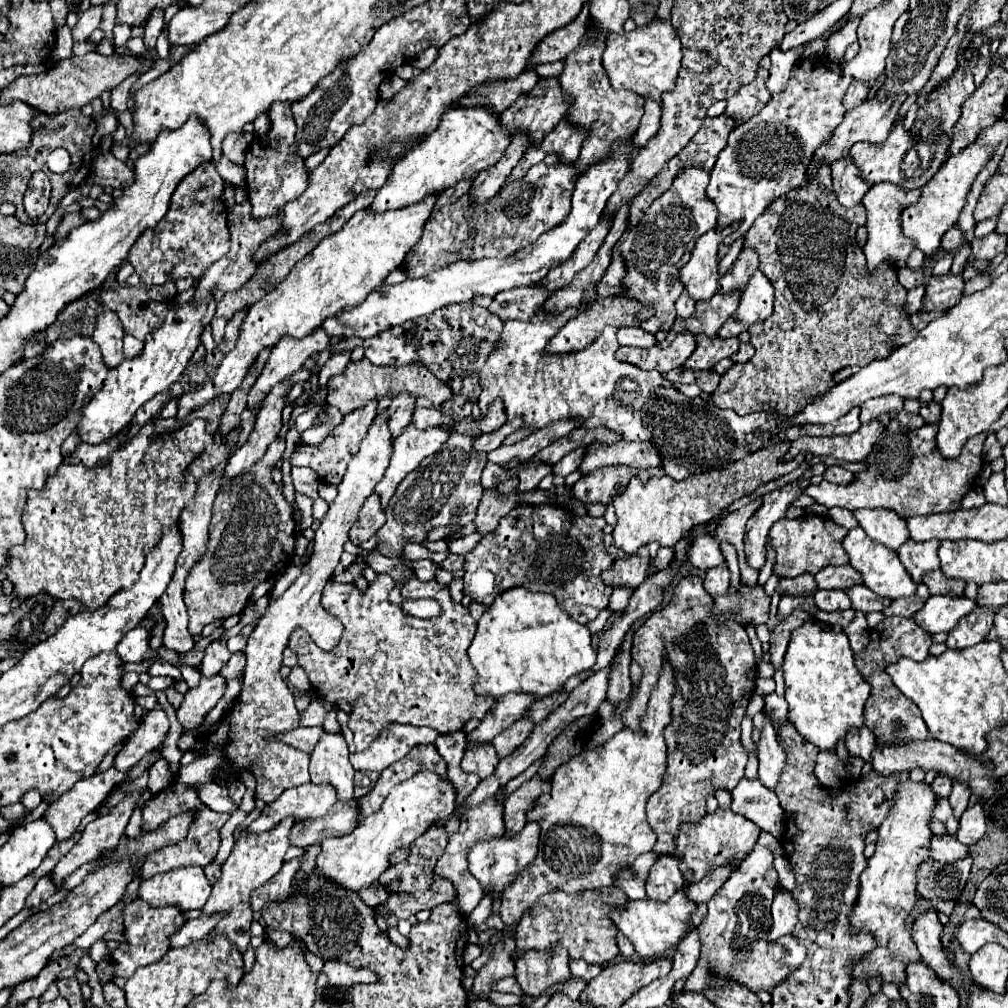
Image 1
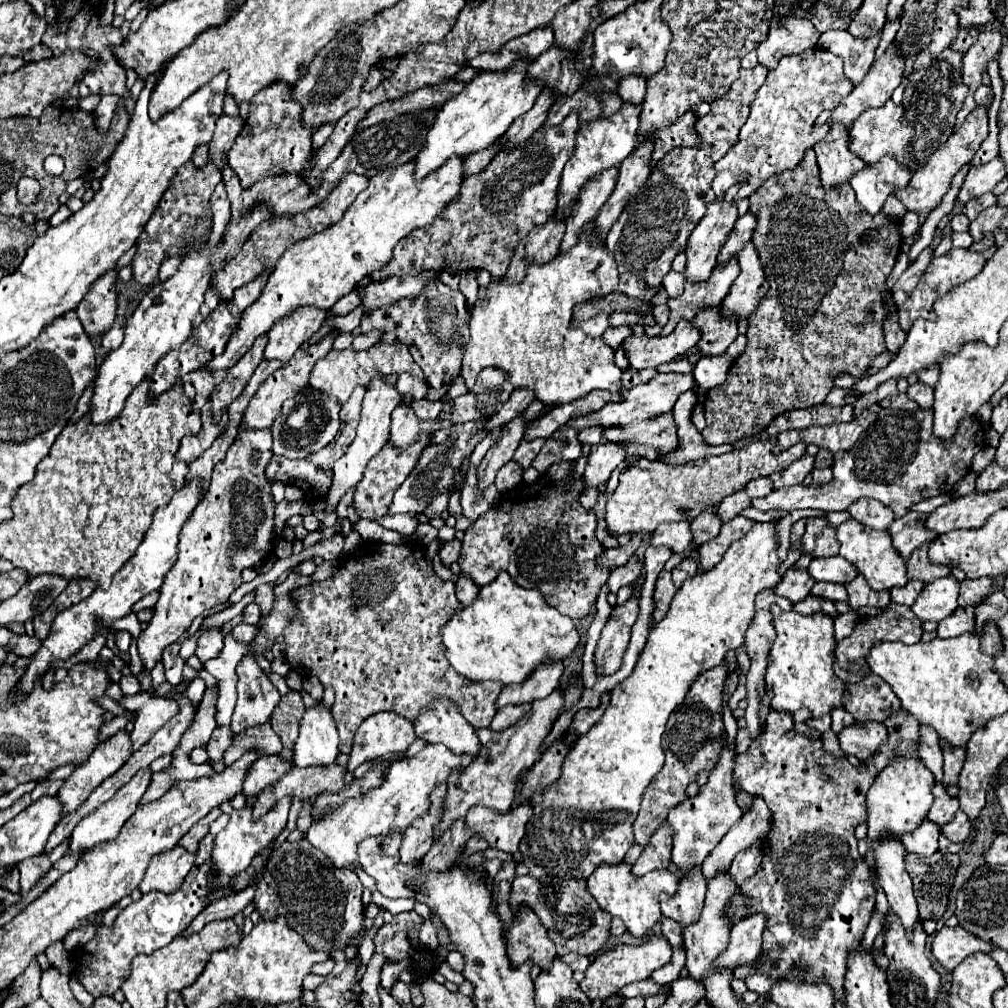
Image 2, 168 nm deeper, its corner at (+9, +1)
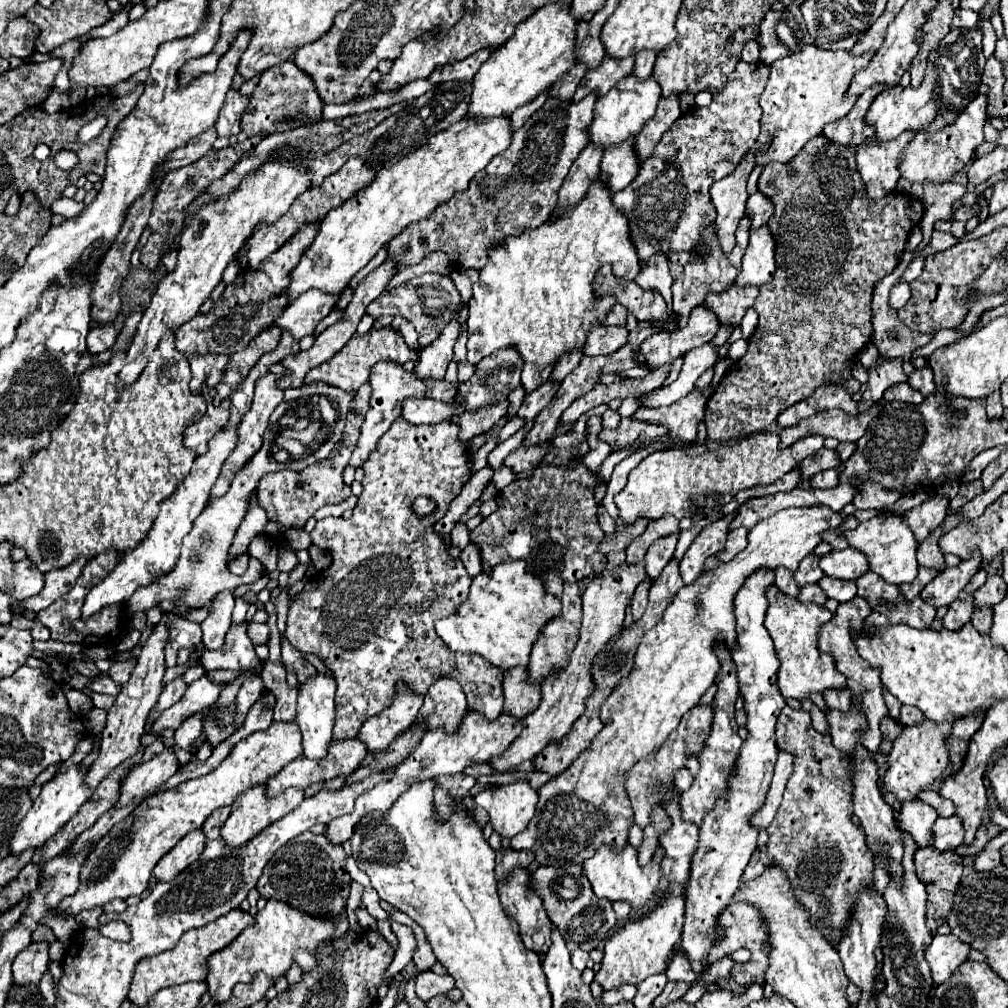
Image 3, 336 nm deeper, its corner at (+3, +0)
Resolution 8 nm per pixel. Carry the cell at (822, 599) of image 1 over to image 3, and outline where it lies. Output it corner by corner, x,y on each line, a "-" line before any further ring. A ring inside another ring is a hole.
823,576
819,580
819,586
827,594
827,598
835,598
837,602
847,602
857,594
855,582
845,582
845,580
829,578
829,576

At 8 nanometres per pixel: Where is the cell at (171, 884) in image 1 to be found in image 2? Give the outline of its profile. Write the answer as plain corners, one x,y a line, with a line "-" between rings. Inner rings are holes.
173,847
171,851
157,855
149,863
147,873
139,885
139,891
143,895
149,891
161,891
161,893
179,891
193,863
195,863
195,855
191,855
183,847

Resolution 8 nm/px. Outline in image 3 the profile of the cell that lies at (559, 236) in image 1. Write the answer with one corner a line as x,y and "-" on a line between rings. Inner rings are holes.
631,74
629,78
625,78
625,82
621,82
621,86
613,86
613,90
605,94
605,98
597,100
595,118
593,118
593,124
589,126
589,140
603,148
609,148
639,134
643,124
649,118
653,118
659,98
661,98
661,88
657,86
657,80
653,76
641,82
639,78
633,78

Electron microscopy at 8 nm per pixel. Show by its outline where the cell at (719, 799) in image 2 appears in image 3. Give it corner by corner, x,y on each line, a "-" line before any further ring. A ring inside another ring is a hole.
717,642
715,644
715,654
717,654
717,658
721,662
721,668
719,668
717,678
715,678
717,692
715,692
715,698
713,698
713,710
715,710
715,714
713,714
713,726
711,726
709,738
705,740
705,746
701,750
701,756
697,756
699,758
699,772
693,778
691,788
681,794
683,820
695,822
695,824
701,824
703,816
709,814
709,810
713,810
715,800
723,792
727,792
727,778
729,778
731,770
735,768
735,760
739,756
739,748
743,744
743,740
737,736
737,724
735,724
735,718
733,718
735,700
737,700
737,694
739,694
737,676
735,676
735,670
733,670
733,662
731,662
729,650
727,650
727,646
723,642

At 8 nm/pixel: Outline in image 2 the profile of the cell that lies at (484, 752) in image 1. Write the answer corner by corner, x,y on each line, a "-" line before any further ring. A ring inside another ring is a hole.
433,701
427,705
413,727
417,737
423,737
429,743
443,743
455,755
477,757
483,747
475,735
473,725
463,719
451,701

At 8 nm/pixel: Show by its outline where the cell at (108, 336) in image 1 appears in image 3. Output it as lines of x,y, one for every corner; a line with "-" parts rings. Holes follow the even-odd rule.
153,186
153,190
149,190
149,194
145,194
141,200
133,202
133,206
129,208
129,214
125,216
125,226
121,226
121,232
117,234
115,242
111,244
111,248
107,250
107,254
103,256
103,260
101,260
99,268
97,268
97,278
95,278
95,286
93,286
93,294
91,294
91,298
93,298
91,316
93,316
93,320
97,320
97,322
111,322
111,320
119,314
119,310
121,310
119,288
121,288
123,278
125,278
127,272
129,272
131,252
133,252
133,248
137,246
143,228
147,226
153,200
155,200
155,186

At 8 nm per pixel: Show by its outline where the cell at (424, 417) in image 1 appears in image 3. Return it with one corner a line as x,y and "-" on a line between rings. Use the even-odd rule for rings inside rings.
441,380
441,382
427,382
427,398
435,398
441,402
453,402
457,396
457,388
453,382

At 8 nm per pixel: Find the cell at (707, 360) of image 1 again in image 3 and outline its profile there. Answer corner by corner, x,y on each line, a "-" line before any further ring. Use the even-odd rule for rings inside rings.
729,286
729,290
723,290
721,294
709,294
705,298
705,306
713,310
723,326
739,326
745,312
753,306
755,298
759,294
759,288
755,286

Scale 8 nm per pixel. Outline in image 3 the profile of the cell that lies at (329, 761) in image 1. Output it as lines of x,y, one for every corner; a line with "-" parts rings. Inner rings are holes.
313,674
299,686
297,696
297,724
303,734
303,756
311,760
321,760
327,754
327,746
333,740
333,720
335,720
335,680
331,674

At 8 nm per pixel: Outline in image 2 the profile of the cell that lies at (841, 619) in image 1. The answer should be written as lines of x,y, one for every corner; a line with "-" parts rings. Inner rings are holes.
809,595
805,601
793,605
795,611
799,611
801,615
813,615
813,613
827,613
827,615
837,615
835,607
831,601
825,601
825,599
819,599
819,597
813,597

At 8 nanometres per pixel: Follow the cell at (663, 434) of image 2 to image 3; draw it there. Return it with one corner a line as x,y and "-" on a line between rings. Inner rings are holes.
707,386
703,392
693,388
693,394
687,394
685,398
681,398
681,402
665,408
639,408
633,418
663,424
667,426
671,436
683,442
695,442
697,426
703,422
705,404
711,396
711,390
713,386

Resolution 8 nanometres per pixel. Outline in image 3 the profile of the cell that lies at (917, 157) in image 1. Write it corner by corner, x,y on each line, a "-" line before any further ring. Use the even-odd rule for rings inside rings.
951,28
951,32
941,40
939,48
935,48
929,58
927,58
927,68
925,68
925,78
921,82
919,88
903,88
903,86
893,86
885,92
881,92
869,112
867,112
867,122
875,124
877,128
877,140
879,142
889,142
893,138
897,138
903,130
907,128
927,128
927,130
941,130
943,126
947,126
949,122
955,120
957,112
961,112
975,96
981,84
981,70
985,66
985,56
981,50
981,32
977,28
971,30
959,30
959,28
-
961,52
973,52
973,64
971,58
961,58
-
967,64
967,66
963,66
-
961,68
961,72
957,70
-
961,74
961,80
959,80
-
971,82
971,94
965,94
965,90
969,90
-
949,102
949,106
947,106
-
947,110
949,110
949,122
947,122

